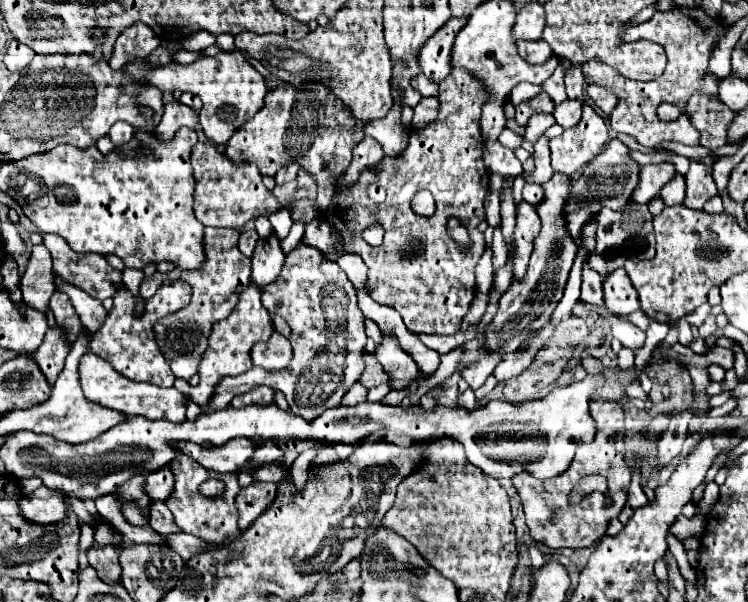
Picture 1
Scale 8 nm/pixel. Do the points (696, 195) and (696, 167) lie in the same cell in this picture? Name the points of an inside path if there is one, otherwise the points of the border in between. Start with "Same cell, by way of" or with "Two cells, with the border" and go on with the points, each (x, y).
Same cell, by way of (694, 181)

